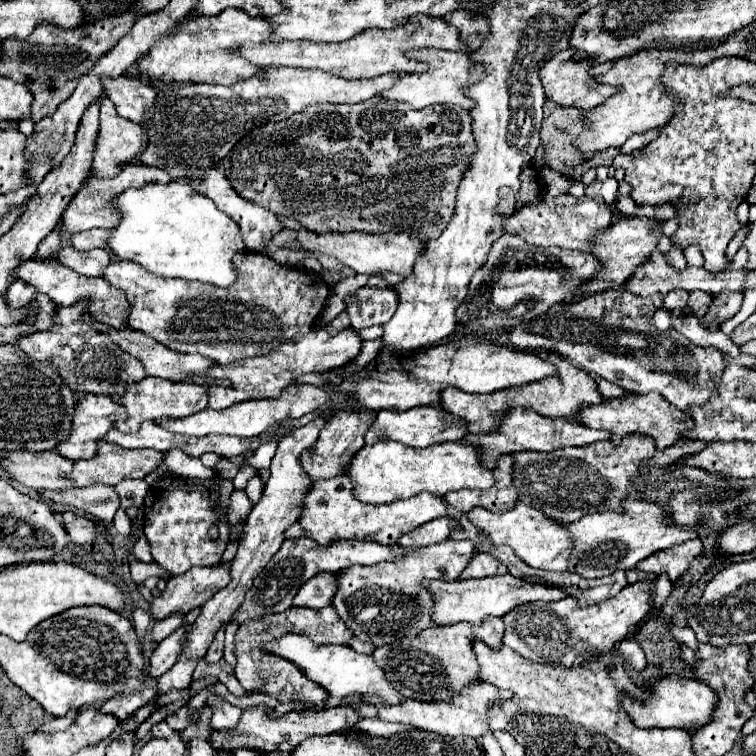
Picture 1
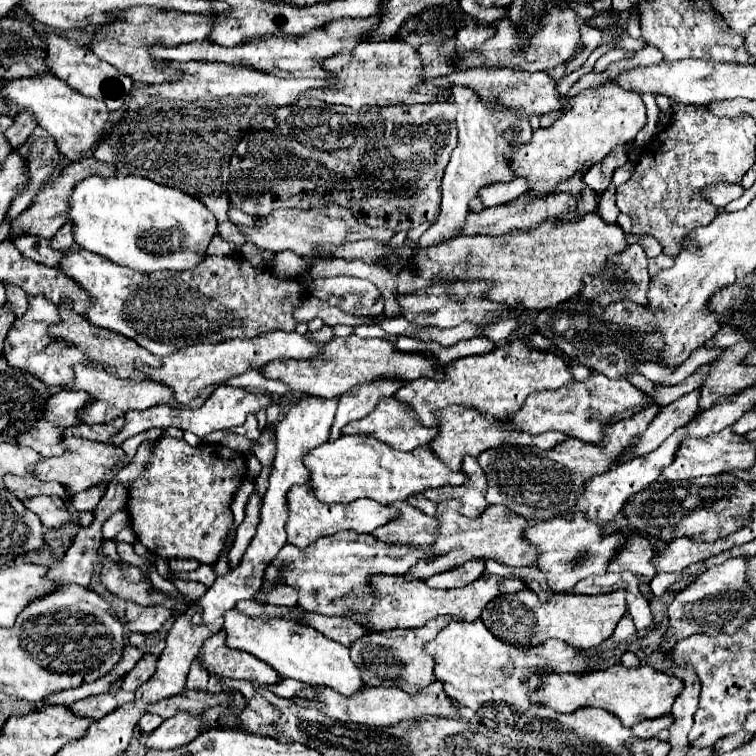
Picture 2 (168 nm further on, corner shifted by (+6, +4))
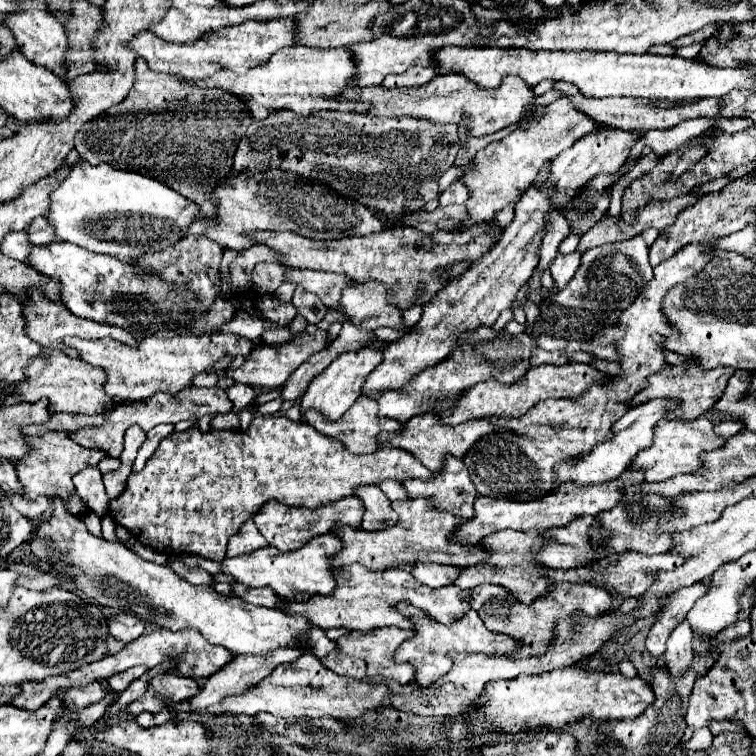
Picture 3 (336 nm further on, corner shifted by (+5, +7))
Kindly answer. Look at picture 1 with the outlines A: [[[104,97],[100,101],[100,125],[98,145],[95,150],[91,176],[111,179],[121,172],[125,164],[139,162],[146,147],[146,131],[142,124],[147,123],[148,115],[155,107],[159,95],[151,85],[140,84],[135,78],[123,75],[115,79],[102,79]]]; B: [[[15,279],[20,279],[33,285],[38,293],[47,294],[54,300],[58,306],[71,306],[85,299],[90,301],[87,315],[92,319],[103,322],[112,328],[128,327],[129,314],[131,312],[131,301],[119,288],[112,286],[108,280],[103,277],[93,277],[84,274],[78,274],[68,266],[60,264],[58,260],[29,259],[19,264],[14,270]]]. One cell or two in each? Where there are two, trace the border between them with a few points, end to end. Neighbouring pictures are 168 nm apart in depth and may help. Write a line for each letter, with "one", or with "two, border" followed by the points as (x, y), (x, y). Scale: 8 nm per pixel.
A: two, border (105, 96), (112, 102), (121, 116), (141, 125)
B: one

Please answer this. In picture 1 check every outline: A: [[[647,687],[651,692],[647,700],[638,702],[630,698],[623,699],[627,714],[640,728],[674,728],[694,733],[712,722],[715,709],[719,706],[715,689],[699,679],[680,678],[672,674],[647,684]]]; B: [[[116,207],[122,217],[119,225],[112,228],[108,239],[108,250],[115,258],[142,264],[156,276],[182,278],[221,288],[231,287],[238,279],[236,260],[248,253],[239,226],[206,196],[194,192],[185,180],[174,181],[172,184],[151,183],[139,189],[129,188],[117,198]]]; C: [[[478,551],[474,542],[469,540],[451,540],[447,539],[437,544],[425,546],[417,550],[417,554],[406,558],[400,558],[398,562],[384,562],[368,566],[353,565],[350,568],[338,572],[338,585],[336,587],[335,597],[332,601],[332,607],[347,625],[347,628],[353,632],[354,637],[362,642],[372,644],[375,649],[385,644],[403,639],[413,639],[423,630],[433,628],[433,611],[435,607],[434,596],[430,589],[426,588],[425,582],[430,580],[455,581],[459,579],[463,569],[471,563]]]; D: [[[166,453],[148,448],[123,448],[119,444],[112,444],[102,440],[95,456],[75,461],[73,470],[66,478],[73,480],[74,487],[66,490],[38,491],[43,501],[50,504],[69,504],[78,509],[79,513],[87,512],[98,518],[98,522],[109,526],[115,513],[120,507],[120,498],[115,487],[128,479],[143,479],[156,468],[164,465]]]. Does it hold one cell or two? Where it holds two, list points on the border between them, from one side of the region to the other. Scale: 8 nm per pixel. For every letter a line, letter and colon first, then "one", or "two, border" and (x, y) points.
A: one
B: one
C: one
D: two, border (74, 487), (100, 482), (107, 483), (113, 487)

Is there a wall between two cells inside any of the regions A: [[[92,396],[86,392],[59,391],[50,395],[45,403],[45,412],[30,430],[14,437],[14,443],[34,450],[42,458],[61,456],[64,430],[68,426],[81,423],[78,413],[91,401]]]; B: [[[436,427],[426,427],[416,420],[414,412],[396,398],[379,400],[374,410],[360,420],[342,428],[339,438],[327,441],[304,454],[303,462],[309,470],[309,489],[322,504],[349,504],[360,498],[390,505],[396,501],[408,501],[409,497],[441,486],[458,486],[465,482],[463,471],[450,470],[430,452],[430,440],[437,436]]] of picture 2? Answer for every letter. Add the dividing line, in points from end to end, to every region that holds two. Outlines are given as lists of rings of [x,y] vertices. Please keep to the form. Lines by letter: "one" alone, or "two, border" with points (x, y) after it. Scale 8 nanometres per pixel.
A: one
B: two, border (342, 435), (371, 435), (387, 446), (405, 451), (421, 445), (427, 446)

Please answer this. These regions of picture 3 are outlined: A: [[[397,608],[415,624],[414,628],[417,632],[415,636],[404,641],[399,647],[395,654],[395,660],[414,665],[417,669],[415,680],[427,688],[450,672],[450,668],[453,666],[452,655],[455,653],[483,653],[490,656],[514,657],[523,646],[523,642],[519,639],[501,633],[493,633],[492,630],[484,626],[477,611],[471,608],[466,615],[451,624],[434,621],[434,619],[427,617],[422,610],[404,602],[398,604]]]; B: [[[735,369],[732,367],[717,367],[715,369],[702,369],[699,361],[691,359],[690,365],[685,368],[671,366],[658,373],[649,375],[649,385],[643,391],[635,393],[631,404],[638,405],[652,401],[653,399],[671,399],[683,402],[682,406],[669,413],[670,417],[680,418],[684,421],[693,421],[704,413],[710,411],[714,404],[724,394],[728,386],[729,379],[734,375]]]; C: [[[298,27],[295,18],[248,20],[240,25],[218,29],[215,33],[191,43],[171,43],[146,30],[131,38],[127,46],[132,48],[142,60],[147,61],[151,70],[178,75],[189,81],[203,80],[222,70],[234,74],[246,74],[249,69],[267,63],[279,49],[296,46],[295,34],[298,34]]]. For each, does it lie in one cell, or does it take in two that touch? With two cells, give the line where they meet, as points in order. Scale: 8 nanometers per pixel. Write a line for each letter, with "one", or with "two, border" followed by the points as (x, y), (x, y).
A: one
B: one
C: one

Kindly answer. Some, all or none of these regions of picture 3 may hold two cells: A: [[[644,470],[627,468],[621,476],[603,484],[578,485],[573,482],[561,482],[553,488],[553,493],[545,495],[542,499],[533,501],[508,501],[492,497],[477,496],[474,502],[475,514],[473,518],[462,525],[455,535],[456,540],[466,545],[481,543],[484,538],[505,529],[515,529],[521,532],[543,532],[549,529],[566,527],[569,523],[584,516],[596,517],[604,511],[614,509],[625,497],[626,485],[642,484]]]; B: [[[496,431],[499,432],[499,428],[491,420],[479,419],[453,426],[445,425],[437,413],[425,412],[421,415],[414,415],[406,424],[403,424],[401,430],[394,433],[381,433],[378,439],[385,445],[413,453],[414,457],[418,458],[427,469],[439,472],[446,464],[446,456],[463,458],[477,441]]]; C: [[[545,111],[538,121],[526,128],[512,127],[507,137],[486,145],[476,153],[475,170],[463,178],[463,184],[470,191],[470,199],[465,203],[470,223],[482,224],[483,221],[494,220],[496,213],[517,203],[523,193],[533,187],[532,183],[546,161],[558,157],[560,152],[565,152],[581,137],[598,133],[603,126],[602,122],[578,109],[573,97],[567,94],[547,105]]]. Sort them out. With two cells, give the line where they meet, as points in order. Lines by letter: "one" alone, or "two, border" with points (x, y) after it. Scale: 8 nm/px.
A: one
B: one
C: one

